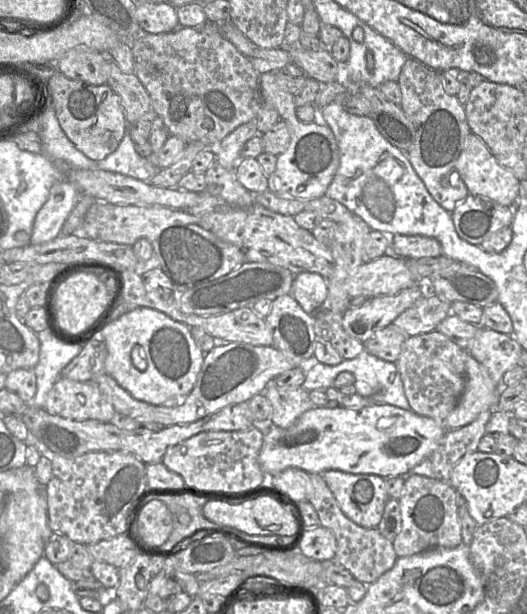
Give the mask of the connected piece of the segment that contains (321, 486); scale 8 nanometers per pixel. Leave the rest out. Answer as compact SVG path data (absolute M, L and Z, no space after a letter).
M310 474L307 499L315 508L320 526L329 529L335 536L337 551L335 558L353 575L366 584L372 584L390 570L397 560L392 541L381 535L377 528L364 528L351 521L341 510L322 474Z

